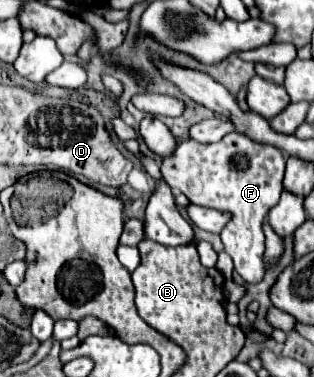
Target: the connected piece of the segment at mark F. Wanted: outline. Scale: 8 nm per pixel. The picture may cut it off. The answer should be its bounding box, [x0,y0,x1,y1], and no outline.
[162,131,284,283]

